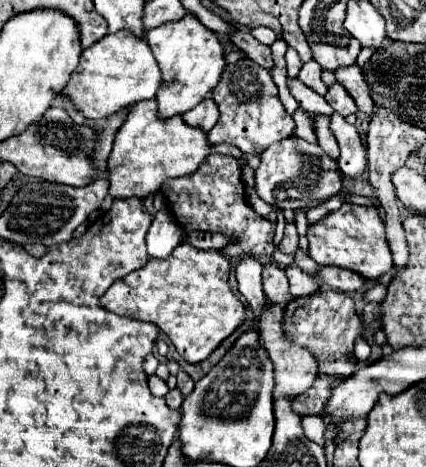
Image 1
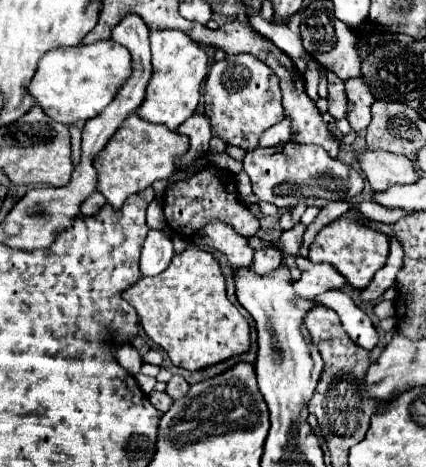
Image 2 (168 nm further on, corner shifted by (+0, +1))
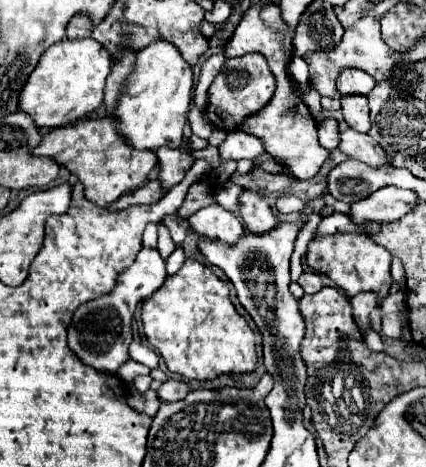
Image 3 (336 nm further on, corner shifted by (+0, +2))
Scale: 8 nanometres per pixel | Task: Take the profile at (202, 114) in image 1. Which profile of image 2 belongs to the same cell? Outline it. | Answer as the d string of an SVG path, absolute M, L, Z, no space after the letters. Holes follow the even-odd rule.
M192 115L188 121L184 121L178 129L180 135L186 135L190 139L190 147L188 147L188 155L184 155L184 159L180 159L180 167L176 169L186 169L194 159L202 157L208 153L208 141L212 137L210 133L210 121L206 115Z

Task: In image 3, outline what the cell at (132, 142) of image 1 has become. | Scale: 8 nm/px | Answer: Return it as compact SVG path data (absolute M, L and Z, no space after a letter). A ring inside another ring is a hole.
M110 116L78 122L66 128L64 126L56 128L42 138L34 154L50 156L58 164L68 166L68 170L76 174L80 182L84 184L84 196L102 208L108 208L122 194L134 192L140 186L144 186L148 180L148 174L158 164L158 156L154 150L136 150L128 146L128 142L118 130L118 122Z

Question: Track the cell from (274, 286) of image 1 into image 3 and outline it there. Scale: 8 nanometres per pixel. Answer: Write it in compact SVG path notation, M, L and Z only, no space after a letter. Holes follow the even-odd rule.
M244 190L240 196L240 212L244 226L252 234L266 234L276 228L276 218L258 190Z

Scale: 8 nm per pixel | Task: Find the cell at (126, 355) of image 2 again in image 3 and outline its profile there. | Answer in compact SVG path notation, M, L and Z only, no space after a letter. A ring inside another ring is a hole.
M144 246L138 252L134 264L128 270L124 270L122 276L118 278L118 284L116 284L116 290L112 290L112 296L86 302L76 310L76 314L72 316L72 324L68 328L68 346L76 352L76 356L84 364L100 372L116 374L118 368L130 358L128 346L132 342L132 326L130 326L132 314L142 298L146 298L156 288L160 288L164 278L166 278L166 262L160 256L158 248Z

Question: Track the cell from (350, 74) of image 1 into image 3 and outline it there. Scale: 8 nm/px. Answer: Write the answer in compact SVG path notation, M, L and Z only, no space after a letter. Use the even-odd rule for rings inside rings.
M362 94L342 96L342 116L352 130L358 130L358 132L368 132L370 130L366 96L362 96Z

